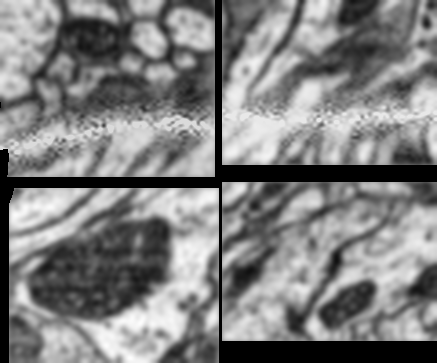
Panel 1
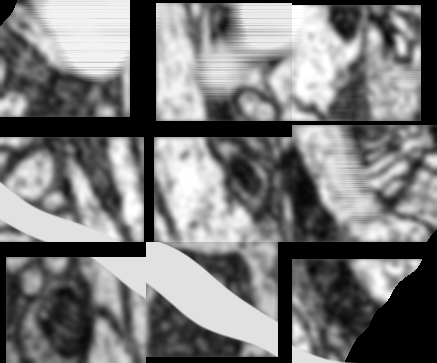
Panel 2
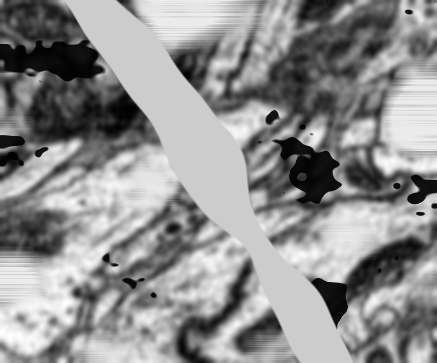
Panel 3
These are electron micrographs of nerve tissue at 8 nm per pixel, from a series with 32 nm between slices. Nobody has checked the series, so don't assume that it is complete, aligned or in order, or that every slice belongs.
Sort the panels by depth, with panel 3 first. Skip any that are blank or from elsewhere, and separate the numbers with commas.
3, 1, 2

